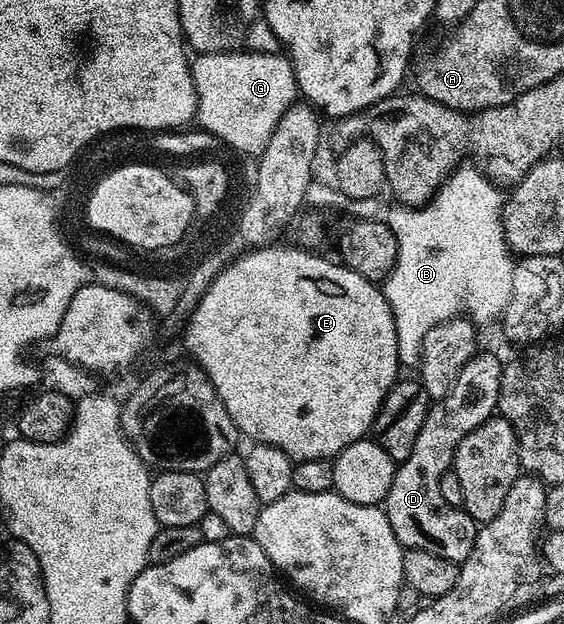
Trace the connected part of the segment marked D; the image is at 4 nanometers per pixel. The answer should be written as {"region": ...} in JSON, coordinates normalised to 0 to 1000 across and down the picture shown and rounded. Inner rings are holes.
{"region":[[[856,563],[837,577],[824,580],[823,590],[810,599],[801,623],[787,636],[766,646],[761,663],[754,670],[754,683],[746,683],[746,696],[739,696],[739,708],[732,708],[732,728],[725,728],[725,734],[718,734],[702,748],[700,764],[690,779],[690,792],[683,803],[683,819],[690,843],[716,880],[761,881],[761,888],[782,888],[782,894],[796,894],[809,901],[832,894],[842,873],[846,835],[819,814],[805,814],[796,811],[796,804],[789,804],[789,796],[782,793],[782,760],[801,755],[807,742],[807,718],[817,715],[817,702],[824,702],[824,696],[846,689],[846,683],[853,683],[879,665],[892,587],[890,575],[883,577],[874,566]]]}

